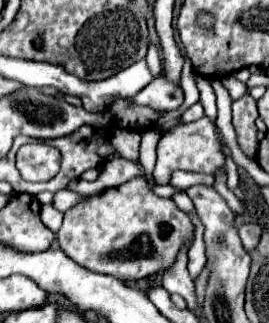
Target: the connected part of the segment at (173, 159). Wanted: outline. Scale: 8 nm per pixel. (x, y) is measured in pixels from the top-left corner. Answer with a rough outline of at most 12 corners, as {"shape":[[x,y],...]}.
{"shape":[[204,116],[162,132],[154,178],[174,170],[212,174],[224,164]]}

